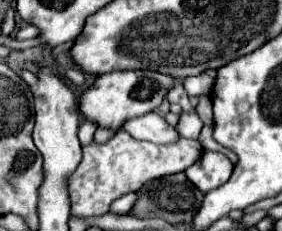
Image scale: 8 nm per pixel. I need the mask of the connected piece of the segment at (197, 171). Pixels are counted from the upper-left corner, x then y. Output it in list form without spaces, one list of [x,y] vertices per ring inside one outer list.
[[[204,151],[204,155],[194,165],[190,165],[184,173],[202,193],[208,193],[220,187],[222,183],[226,183],[228,177],[232,175],[232,169],[234,165],[224,153]]]

